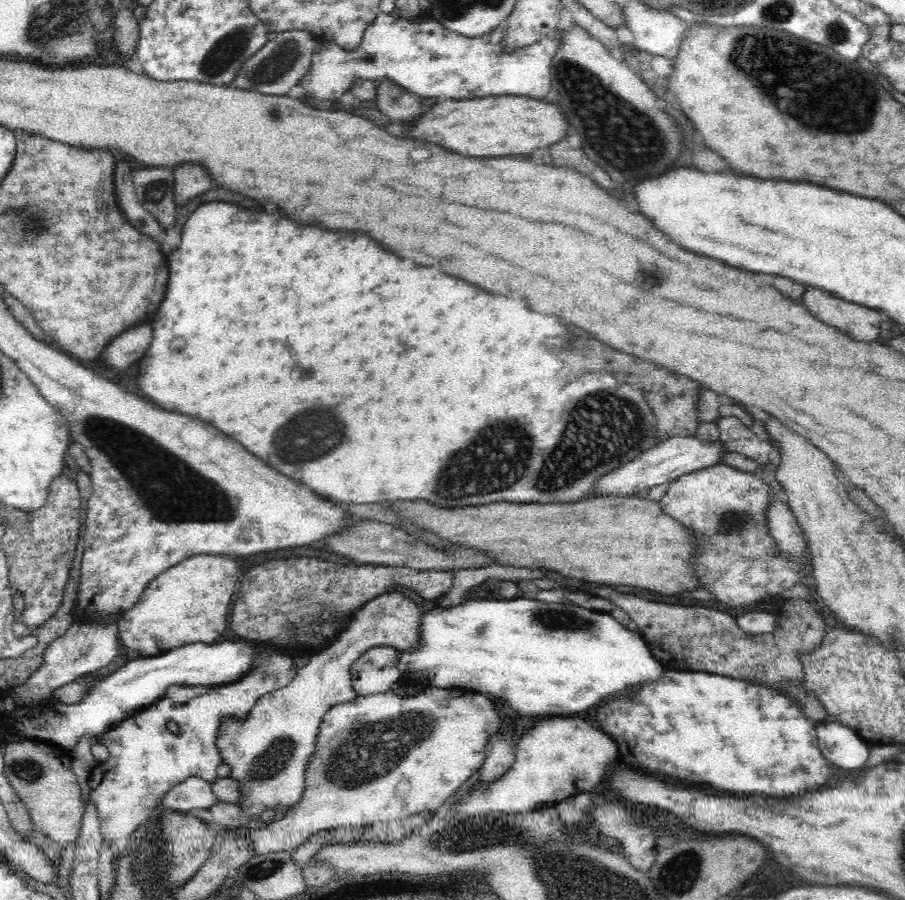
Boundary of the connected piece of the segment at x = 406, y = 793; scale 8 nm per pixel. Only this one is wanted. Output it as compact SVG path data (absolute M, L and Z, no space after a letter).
M427 688L411 697L401 697L390 690L334 705L323 716L314 754L307 762L302 800L286 811L281 820L269 822L266 830L246 834L252 842L252 855L294 850L318 830L338 825L361 828L379 823L386 827L422 810L436 810L481 768L489 739L500 728L502 720L492 702L481 693L466 694L465 689Z

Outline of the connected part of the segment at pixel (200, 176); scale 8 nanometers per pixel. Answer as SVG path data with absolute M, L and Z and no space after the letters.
M180 164L174 170L174 178L174 201L177 205L183 205L190 198L212 188L212 180L210 180L208 172L198 164Z

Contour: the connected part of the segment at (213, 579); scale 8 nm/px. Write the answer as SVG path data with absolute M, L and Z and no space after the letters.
M201 554L182 560L151 580L141 599L119 620L119 642L140 656L158 656L192 642L212 644L226 628L236 580L236 564L228 558Z

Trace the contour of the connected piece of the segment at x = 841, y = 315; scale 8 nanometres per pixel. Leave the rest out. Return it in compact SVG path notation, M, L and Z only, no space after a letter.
M806 287L799 302L818 320L854 340L874 342L880 335L880 313L877 310L842 300L830 292Z

